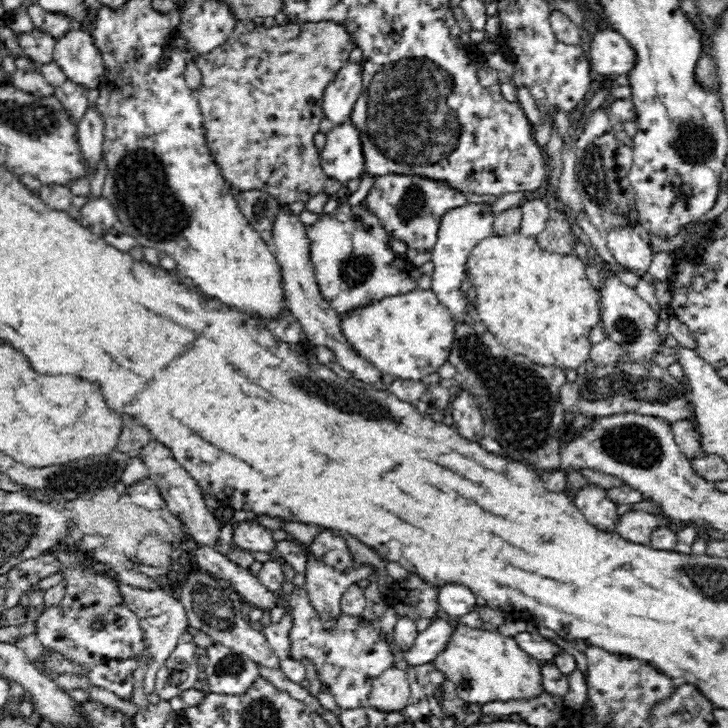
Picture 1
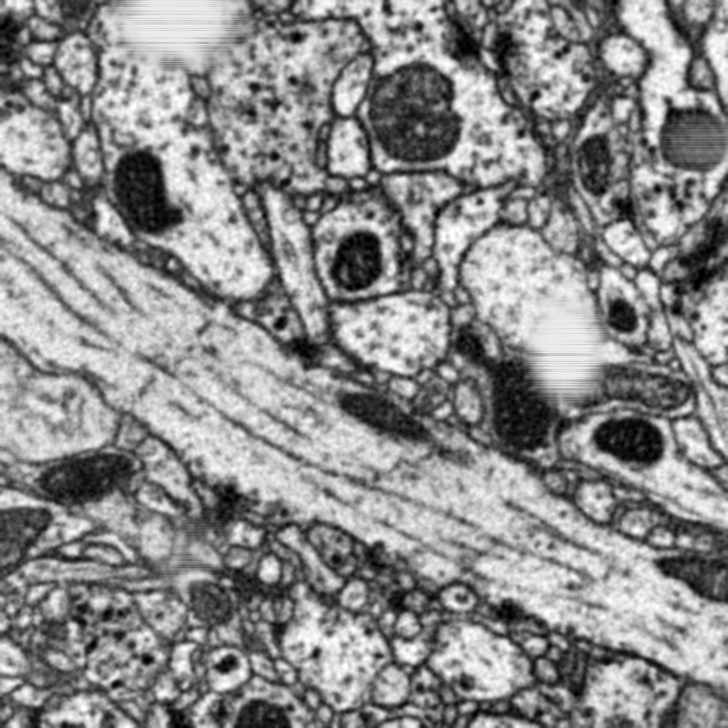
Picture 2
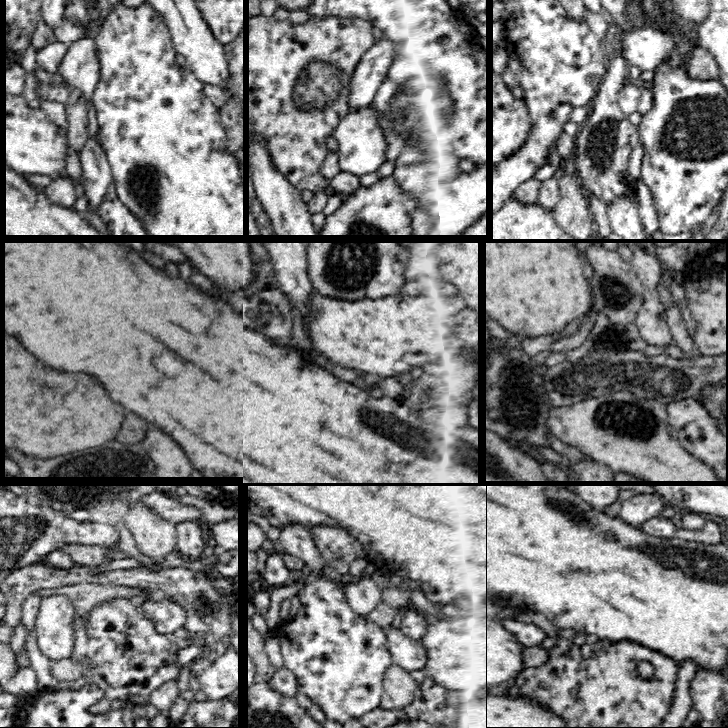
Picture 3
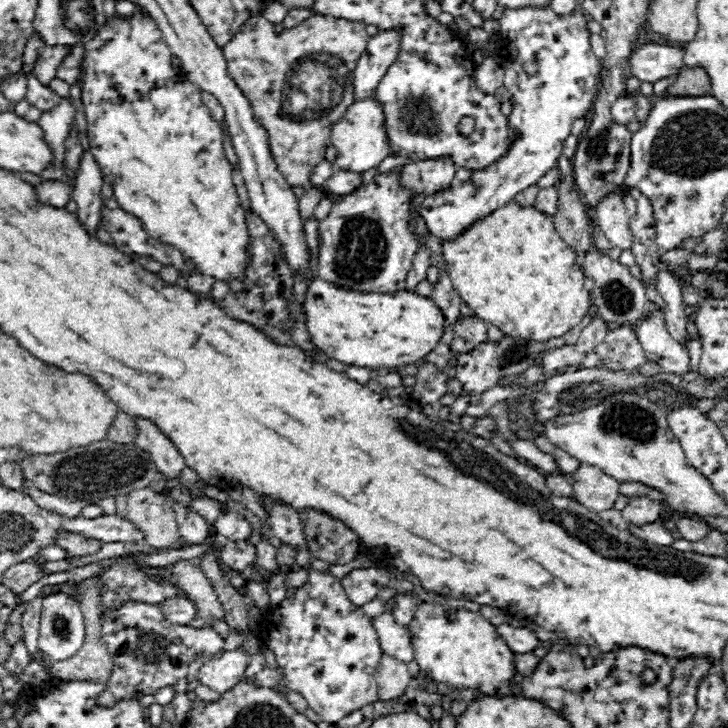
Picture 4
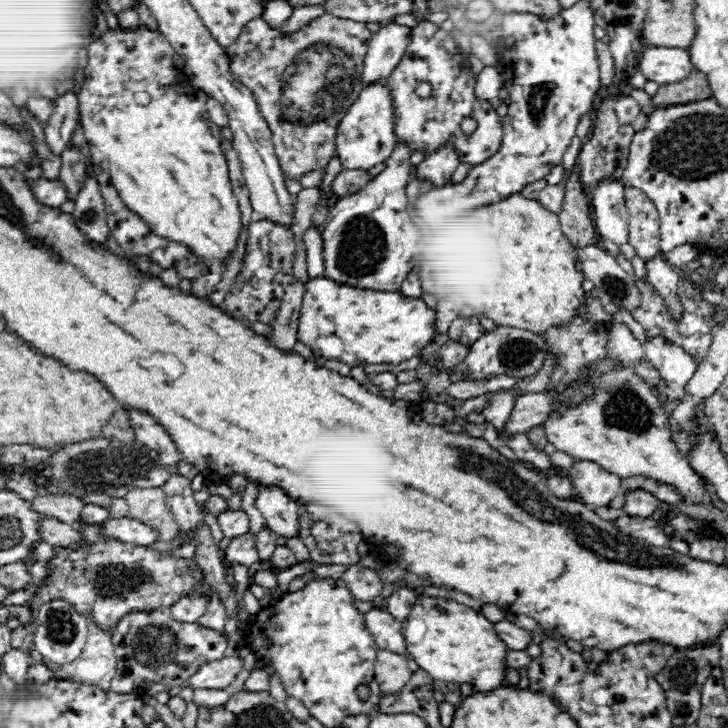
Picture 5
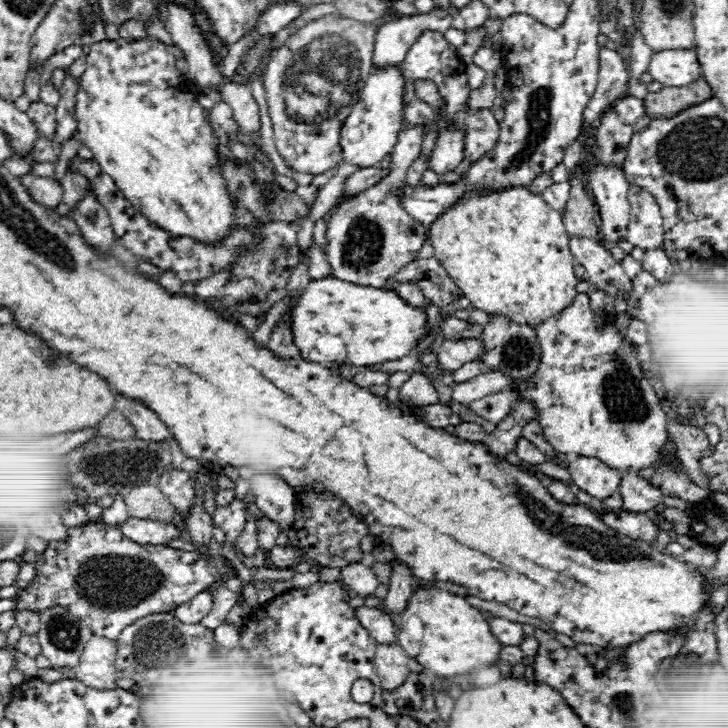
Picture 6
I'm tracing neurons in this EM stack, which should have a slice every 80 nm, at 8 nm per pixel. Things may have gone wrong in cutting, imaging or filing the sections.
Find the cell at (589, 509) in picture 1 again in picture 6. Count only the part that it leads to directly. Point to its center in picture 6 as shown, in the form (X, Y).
(593, 477)

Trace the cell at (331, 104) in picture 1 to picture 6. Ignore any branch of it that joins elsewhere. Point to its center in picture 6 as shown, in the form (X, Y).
(394, 40)

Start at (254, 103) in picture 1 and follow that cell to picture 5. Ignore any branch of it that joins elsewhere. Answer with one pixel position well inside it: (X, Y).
(305, 82)

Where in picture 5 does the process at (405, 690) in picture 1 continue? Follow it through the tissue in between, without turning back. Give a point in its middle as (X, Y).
(392, 671)

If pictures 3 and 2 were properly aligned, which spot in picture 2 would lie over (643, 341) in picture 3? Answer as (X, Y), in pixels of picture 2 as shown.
(646, 353)

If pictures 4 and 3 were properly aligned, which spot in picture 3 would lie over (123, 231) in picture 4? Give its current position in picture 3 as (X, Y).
(130, 230)

